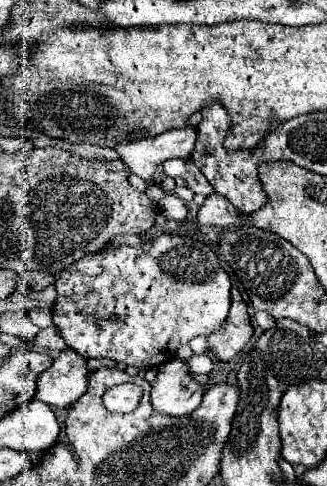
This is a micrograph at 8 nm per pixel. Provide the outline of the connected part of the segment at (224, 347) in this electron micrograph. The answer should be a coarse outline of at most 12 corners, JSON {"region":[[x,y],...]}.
{"region":[[231,288],[225,326],[207,336],[209,350],[231,360],[253,336],[247,306]]}

